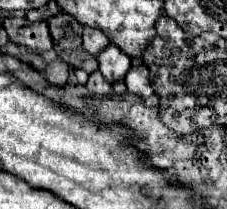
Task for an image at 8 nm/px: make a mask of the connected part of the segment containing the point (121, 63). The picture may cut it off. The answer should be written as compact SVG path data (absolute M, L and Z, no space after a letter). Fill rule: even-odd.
M110 44L100 56L98 56L98 64L100 64L100 72L108 82L118 82L124 80L126 72L132 66L132 60L114 44Z

